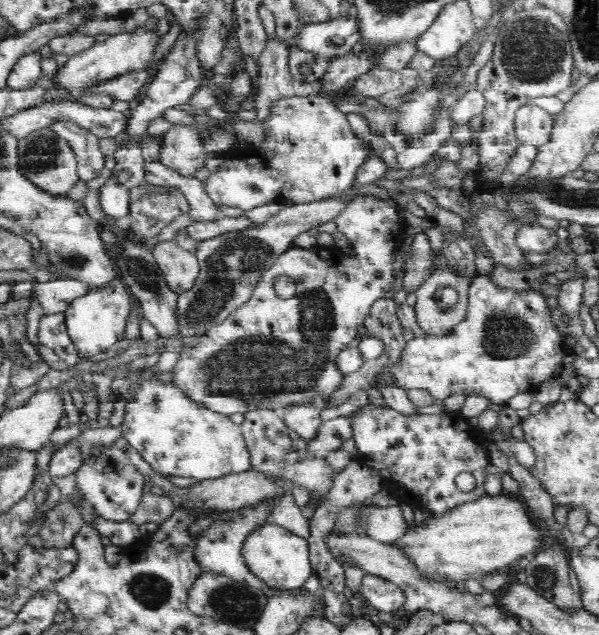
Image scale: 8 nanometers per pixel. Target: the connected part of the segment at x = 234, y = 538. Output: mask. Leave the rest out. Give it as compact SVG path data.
M273 503L261 504L259 507L245 507L242 510L242 518L231 523L222 523L221 525L207 526L204 529L201 536L198 538L198 554L197 561L201 563L201 569L203 572L217 572L219 574L228 576L229 578L245 583L246 585L257 588L261 592L265 593L268 597L275 596L275 594L285 594L285 592L292 591L292 594L299 594L299 592L305 591L301 589L279 589L277 587L270 587L265 584L263 579L255 576L251 569L247 567L244 557L242 556L242 549L247 539L253 531L258 527L265 524L267 517L271 514Z

